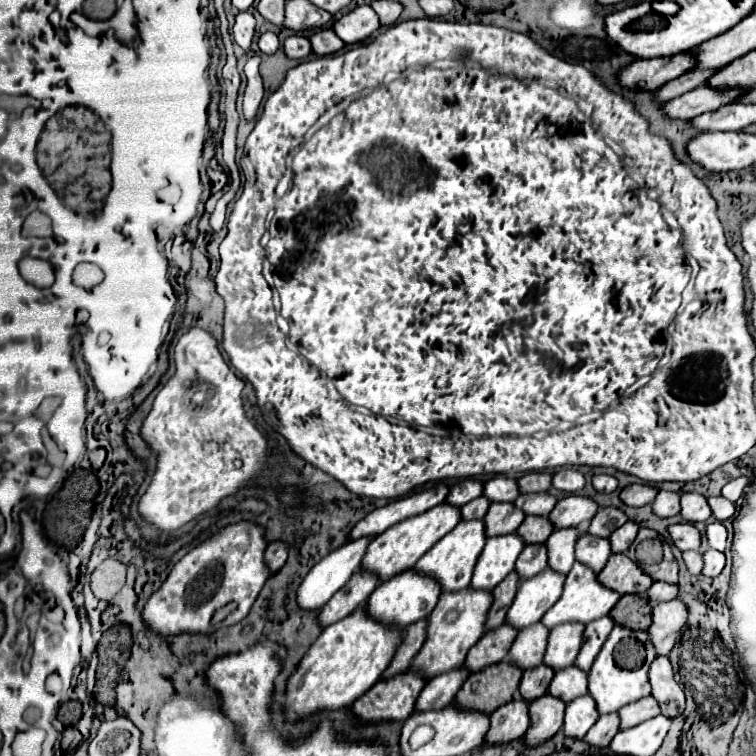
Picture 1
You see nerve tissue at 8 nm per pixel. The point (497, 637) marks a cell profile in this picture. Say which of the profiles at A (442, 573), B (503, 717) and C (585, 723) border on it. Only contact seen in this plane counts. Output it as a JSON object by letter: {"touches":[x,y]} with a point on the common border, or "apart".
{"A":"apart","B":"apart","C":"apart"}

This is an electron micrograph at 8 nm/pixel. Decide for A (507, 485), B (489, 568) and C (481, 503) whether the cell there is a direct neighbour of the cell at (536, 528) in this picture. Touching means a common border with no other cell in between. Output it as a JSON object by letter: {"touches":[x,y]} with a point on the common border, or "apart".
{"A":"apart","B":{"touches":[521,536]},"C":"apart"}

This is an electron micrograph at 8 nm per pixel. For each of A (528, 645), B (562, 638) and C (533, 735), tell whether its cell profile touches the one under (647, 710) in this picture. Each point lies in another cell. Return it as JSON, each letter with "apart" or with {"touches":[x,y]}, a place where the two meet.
{"A":"apart","B":"apart","C":"apart"}

